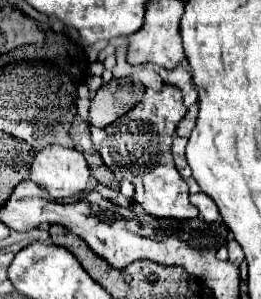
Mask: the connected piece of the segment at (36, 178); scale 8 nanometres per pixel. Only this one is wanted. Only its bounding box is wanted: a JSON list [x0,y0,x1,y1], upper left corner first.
[30,145,90,197]

